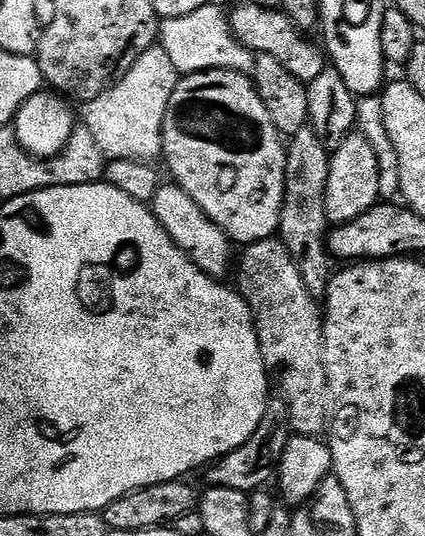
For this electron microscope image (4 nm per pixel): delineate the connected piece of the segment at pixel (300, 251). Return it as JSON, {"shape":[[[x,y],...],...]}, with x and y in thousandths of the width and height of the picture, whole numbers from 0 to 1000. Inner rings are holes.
{"shape":[[[732,235],[704,243],[671,278],[671,368],[661,386],[656,444],[675,459],[722,549],[748,563],[762,562],[774,539],[774,517],[788,500],[774,476],[769,435],[779,420],[769,407],[769,332],[779,285],[751,265],[751,250]]]}

